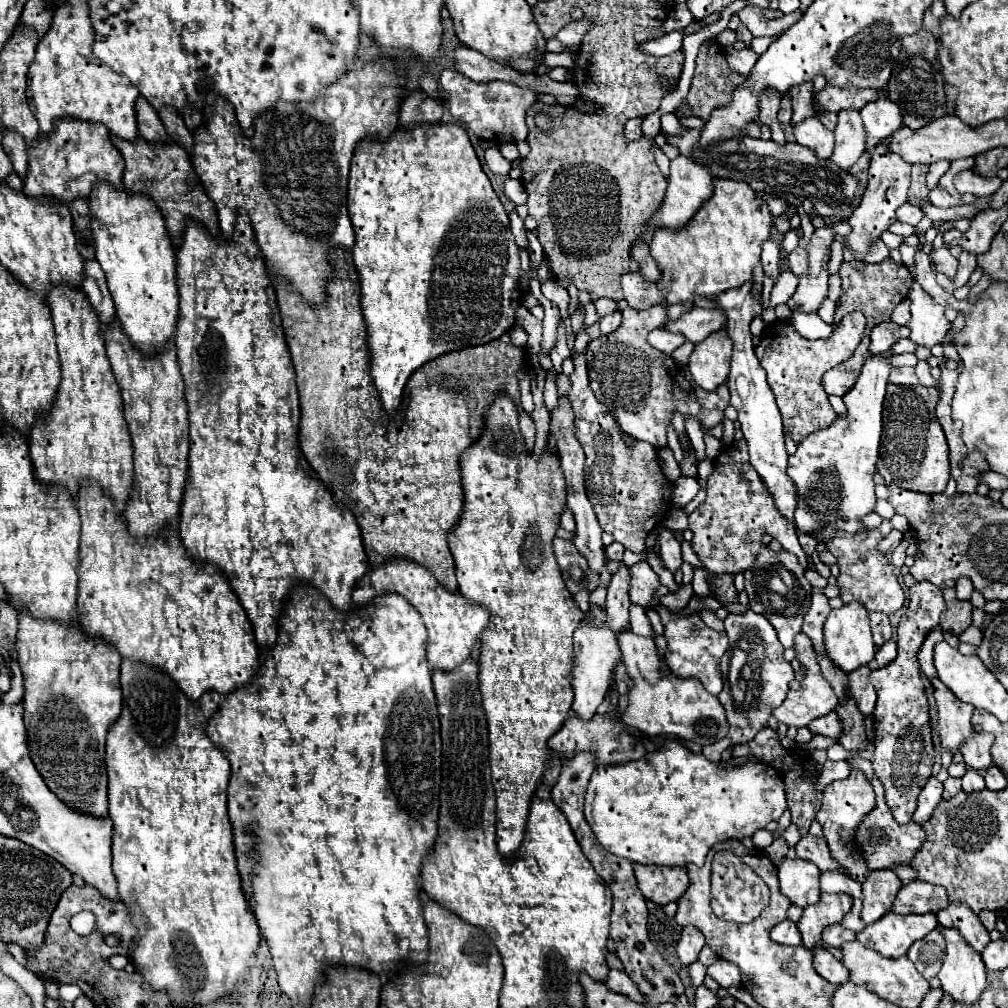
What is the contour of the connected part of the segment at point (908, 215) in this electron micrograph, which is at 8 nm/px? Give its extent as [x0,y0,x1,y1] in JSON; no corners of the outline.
[896,203,924,227]

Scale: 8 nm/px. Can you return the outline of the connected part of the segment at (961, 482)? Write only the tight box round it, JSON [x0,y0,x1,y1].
[956,475,978,493]

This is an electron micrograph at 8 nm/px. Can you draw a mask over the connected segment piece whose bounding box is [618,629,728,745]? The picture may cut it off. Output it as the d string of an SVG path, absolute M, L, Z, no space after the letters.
M626 629L618 635L618 645L624 655L622 661L626 671L632 677L628 707L622 713L622 721L626 725L650 737L676 735L698 745L710 745L726 737L728 723L720 701L710 695L698 679L680 679L670 670L662 669L665 660L658 655L652 637L642 637L632 629Z

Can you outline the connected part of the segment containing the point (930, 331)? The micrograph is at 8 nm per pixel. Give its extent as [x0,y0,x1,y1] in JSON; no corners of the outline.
[908,281,950,347]

